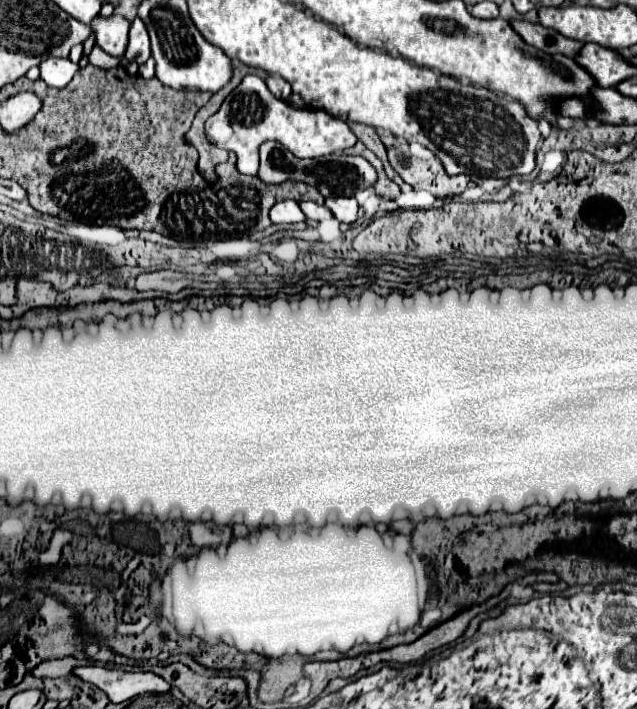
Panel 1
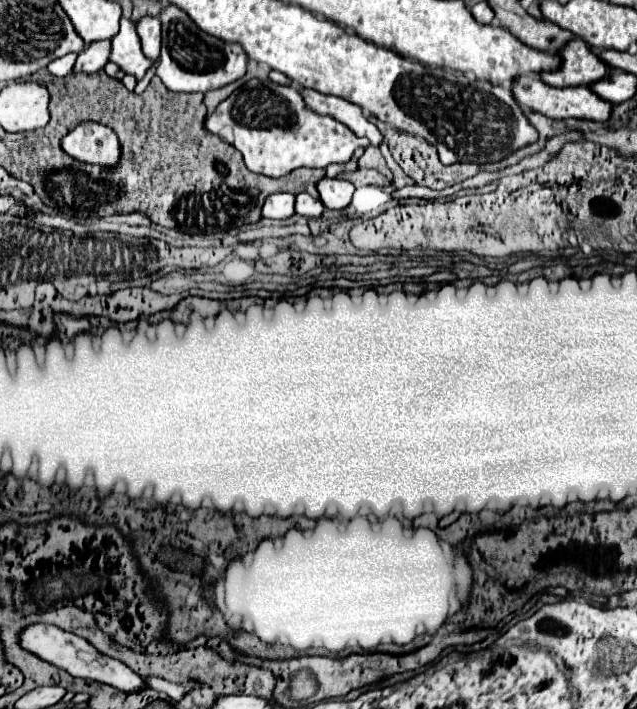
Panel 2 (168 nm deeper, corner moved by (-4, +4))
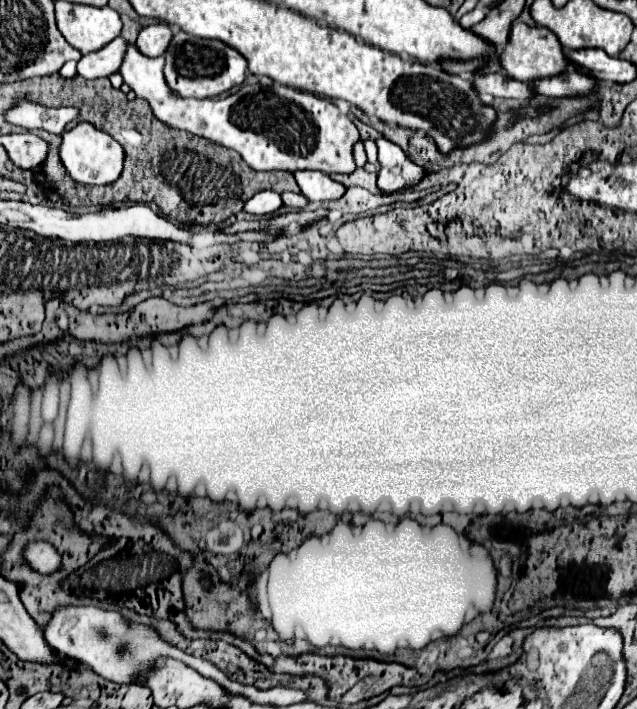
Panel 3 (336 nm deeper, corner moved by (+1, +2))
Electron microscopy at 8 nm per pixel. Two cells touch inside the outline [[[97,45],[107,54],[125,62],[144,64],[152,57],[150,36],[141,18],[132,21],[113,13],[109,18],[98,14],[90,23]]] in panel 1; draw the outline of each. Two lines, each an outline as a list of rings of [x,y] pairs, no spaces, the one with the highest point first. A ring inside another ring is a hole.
[[[116,13],[111,14],[109,18],[98,14],[90,23],[90,29],[102,50],[110,56],[123,59],[128,44],[130,20]]]
[[[135,17],[130,21],[128,32],[128,44],[123,60],[125,62],[135,61],[138,65],[144,64],[152,57],[150,47],[150,36],[141,18]]]

